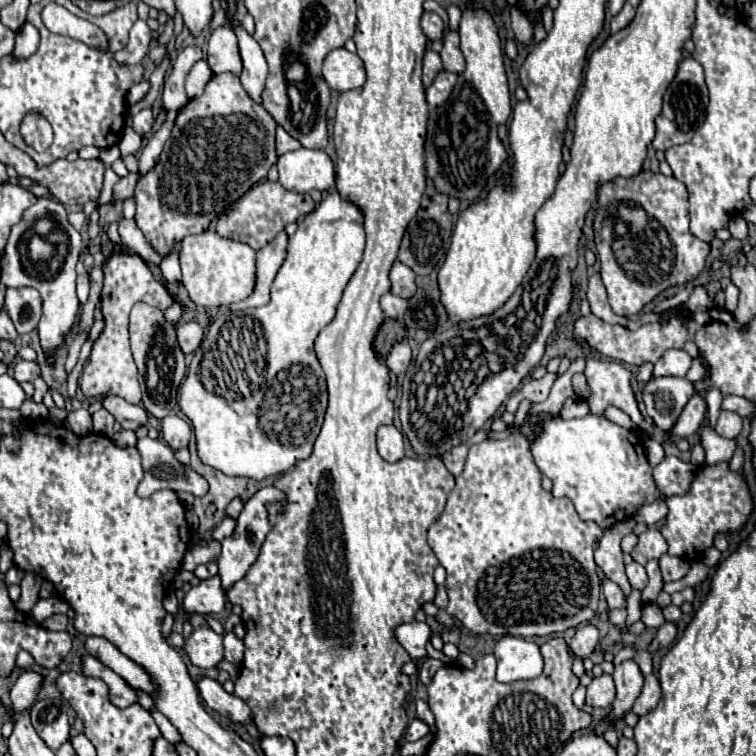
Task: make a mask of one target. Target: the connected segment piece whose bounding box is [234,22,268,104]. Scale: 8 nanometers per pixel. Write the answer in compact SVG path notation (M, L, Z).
M234 22L234 30L240 44L240 56L244 62L244 70L240 74L242 86L256 104L262 104L264 82L268 76L268 64L266 64L264 52L258 46L258 42L254 42L254 38L238 22Z

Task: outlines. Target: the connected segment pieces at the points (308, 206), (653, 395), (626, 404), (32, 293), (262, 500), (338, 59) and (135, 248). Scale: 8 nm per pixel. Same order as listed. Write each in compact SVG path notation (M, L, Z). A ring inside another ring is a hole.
M260 182L254 188L250 188L250 192L246 192L232 210L224 212L218 218L218 226L216 232L226 236L226 238L234 238L238 242L248 244L254 250L260 250L262 246L268 244L268 236L270 240L284 230L286 224L300 220L302 216L310 214L310 210L314 210L314 200L310 198L310 194L298 194L298 192L290 192L286 190L280 182Z
M674 376L652 378L642 390L646 412L662 432L670 432L674 428L678 416L694 392L696 390L692 382Z
M588 358L584 374L592 390L592 396L588 398L592 414L602 416L608 406L616 406L624 410L638 428L642 428L644 432L652 430L646 418L640 414L638 404L634 400L634 392L630 386L630 372L620 362L612 360L602 362Z
M6 288L4 310L14 322L18 334L32 332L42 314L42 298L34 288Z
M266 486L262 490L258 490L246 504L244 504L244 510L240 512L240 518L238 518L238 524L236 524L236 530L232 536L228 536L224 542L222 542L222 552L218 556L218 576L222 580L222 588L224 590L230 590L238 580L242 580L250 566L256 562L258 554L260 554L260 548L262 548L262 542L266 538L266 534L270 532L270 522L268 522L268 514L266 514L266 502L272 502L272 500L282 500L284 494L278 490L278 488L272 488L272 486Z
M346 48L332 50L324 58L322 72L324 72L324 80L328 82L328 86L336 92L360 88L362 82L366 82L364 62L358 58L358 54L352 54Z
M122 218L122 220L118 222L118 234L120 234L122 246L126 246L128 250L132 250L132 252L136 252L138 256L142 256L142 260L144 260L146 264L153 263L159 265L160 262L164 260L164 257L167 257L161 256L150 246L150 242L146 240L144 232L136 226L134 220Z

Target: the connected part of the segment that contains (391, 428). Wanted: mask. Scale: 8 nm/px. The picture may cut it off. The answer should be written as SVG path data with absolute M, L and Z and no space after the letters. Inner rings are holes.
M384 424L376 432L378 452L386 462L398 462L404 458L404 436L394 424Z

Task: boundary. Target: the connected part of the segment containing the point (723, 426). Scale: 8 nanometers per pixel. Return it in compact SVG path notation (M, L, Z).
M722 410L720 418L718 418L718 434L724 438L736 438L742 430L742 418L736 412L726 412Z

